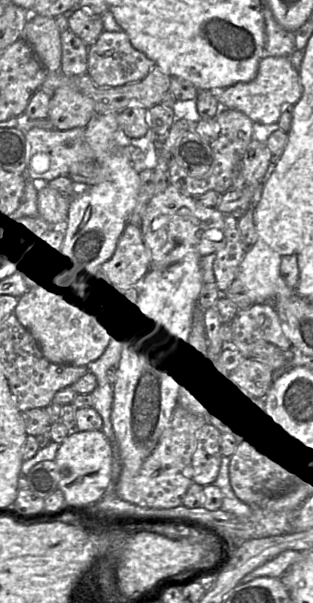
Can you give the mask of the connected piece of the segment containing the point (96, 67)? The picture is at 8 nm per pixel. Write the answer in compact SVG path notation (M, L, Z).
M103 31L96 43L88 48L87 74L100 87L120 87L145 79L155 63L131 44L123 32Z

